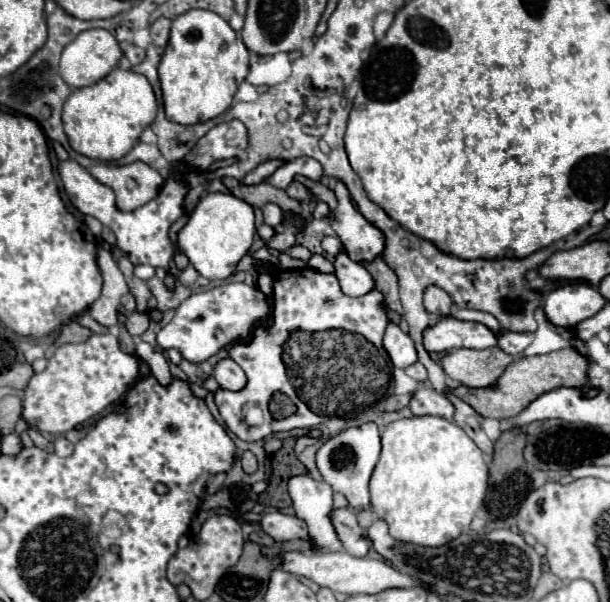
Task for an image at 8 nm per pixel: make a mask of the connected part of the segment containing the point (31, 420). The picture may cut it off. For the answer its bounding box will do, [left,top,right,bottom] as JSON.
[23,333,137,435]

